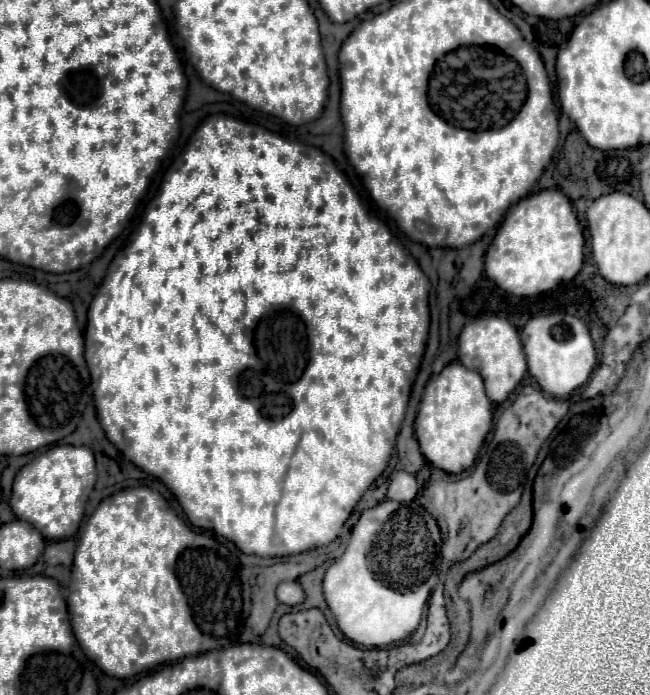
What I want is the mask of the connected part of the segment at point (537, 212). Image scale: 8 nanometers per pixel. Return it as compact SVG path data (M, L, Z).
M556 188L556 190L542 190L532 196L526 196L518 204L514 204L504 222L498 228L500 232L494 236L486 256L484 256L484 270L486 276L492 278L502 290L514 296L538 296L542 292L550 292L558 288L560 282L570 282L582 268L584 260L584 232L578 224L578 218L572 210L572 202Z

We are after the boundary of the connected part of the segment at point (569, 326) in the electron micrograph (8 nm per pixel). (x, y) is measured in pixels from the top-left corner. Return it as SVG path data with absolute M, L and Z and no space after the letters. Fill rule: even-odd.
M546 314L530 320L530 344L528 322L520 330L524 354L528 358L528 372L536 378L538 386L554 398L566 398L572 390L580 388L596 366L596 348L590 338L588 326L570 314Z

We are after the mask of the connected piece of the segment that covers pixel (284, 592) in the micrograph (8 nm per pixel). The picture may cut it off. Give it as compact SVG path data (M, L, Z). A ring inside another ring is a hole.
M282 582L278 584L278 590L276 590L276 596L282 604L288 604L288 606L296 606L296 604L302 604L304 602L304 590L298 582Z

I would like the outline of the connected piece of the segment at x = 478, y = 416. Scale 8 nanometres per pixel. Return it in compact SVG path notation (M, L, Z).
M450 362L440 374L430 378L414 422L416 440L430 464L450 474L468 470L474 464L490 426L492 402L484 392L484 382L478 372L464 368L460 362Z

